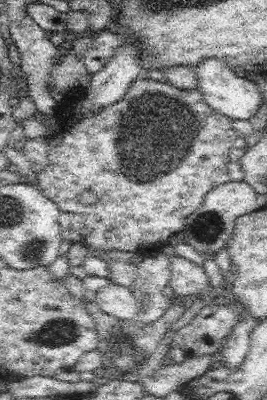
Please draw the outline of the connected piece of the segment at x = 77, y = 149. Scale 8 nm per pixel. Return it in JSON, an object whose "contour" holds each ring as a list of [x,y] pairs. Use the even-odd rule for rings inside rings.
{"contour":[[[136,80],[131,88],[126,92],[126,95],[122,100],[112,104],[108,108],[104,108],[102,112],[98,114],[85,114],[79,119],[72,119],[70,126],[54,136],[52,140],[47,138],[49,145],[49,161],[48,164],[42,169],[37,170],[35,173],[38,190],[49,198],[58,206],[61,212],[74,212],[74,214],[80,214],[84,219],[84,225],[86,220],[90,220],[90,226],[94,224],[102,224],[102,242],[104,244],[98,244],[94,248],[99,251],[104,250],[120,250],[135,253],[146,253],[151,249],[158,249],[160,246],[167,244],[171,235],[180,232],[185,227],[185,222],[190,216],[194,214],[200,206],[202,206],[205,196],[218,185],[224,184],[230,181],[228,177],[227,164],[229,163],[228,151],[232,148],[234,140],[239,138],[236,130],[232,128],[232,121],[230,117],[224,116],[210,108],[198,89],[196,90],[184,90],[170,85],[169,83],[154,82],[154,80]],[[84,190],[91,190],[96,194],[96,204],[84,204],[80,200],[80,194]]]}

